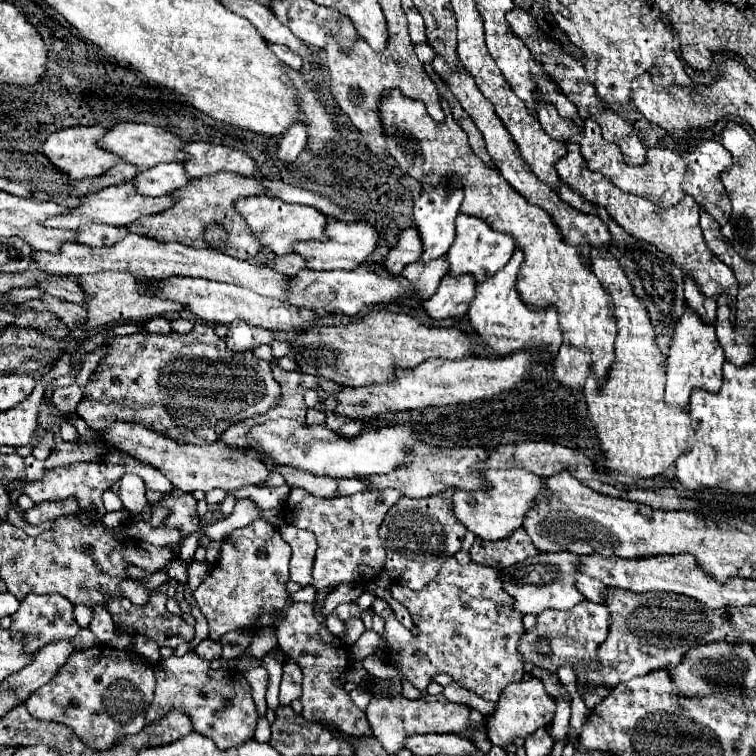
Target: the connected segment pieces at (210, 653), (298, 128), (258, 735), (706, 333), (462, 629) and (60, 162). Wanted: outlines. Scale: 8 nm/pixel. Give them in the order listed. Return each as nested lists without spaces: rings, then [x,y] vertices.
[[[205,638],[205,640],[201,640],[201,642],[197,644],[195,654],[197,654],[199,658],[203,658],[203,660],[217,660],[217,658],[221,658],[221,644]]]
[[[295,124],[289,128],[287,136],[279,140],[279,150],[277,150],[277,162],[283,166],[289,166],[297,160],[297,156],[301,154],[301,150],[305,148],[305,140],[307,140],[307,132],[301,124]]]
[[[265,716],[259,718],[259,724],[257,724],[257,730],[255,730],[255,736],[253,736],[257,742],[269,742],[271,738],[271,726],[267,722]]]
[[[685,308],[681,320],[675,326],[671,346],[669,346],[669,360],[667,360],[667,386],[665,386],[665,402],[675,408],[685,408],[689,404],[689,396],[693,388],[713,392],[721,388],[723,382],[723,362],[725,354],[717,342],[715,328],[711,324],[703,324],[693,310]]]
[[[455,558],[445,560],[445,564],[441,566],[437,578],[433,582],[429,582],[423,590],[413,592],[405,586],[395,584],[393,586],[393,598],[399,600],[399,604],[403,604],[415,626],[419,628],[419,636],[413,638],[413,646],[411,648],[395,648],[389,656],[387,662],[395,664],[399,674],[403,674],[415,688],[419,688],[421,692],[425,692],[427,684],[431,682],[431,678],[435,674],[449,674],[455,682],[461,682],[467,690],[479,694],[485,700],[493,700],[497,702],[501,690],[517,680],[523,680],[525,674],[525,662],[521,660],[521,656],[517,654],[517,642],[523,634],[523,614],[513,610],[513,598],[501,588],[501,580],[497,578],[497,570],[489,568],[489,566],[479,566],[469,562],[467,566],[461,566]]]
[[[75,126],[75,128],[65,128],[59,130],[59,136],[49,136],[43,144],[43,156],[61,172],[71,176],[73,180],[83,180],[89,176],[101,176],[105,170],[109,170],[113,164],[119,162],[119,156],[101,150],[95,140],[99,140],[107,128],[103,126]]]

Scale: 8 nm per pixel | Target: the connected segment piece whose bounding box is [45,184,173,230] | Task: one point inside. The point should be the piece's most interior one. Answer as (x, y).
(117, 205)

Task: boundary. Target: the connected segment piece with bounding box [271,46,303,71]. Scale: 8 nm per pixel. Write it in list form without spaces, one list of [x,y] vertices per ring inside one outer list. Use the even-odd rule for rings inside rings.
[[[273,46],[271,48],[281,62],[293,68],[294,70],[300,70],[303,64],[303,60],[299,60],[297,58],[297,54],[295,52],[291,52],[287,46]]]

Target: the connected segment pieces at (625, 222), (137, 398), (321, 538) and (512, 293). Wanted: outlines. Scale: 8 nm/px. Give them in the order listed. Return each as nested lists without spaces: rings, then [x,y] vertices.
[[[567,144],[567,154],[555,166],[557,166],[559,178],[567,186],[571,186],[575,192],[579,192],[581,198],[585,198],[587,202],[591,202],[595,206],[603,206],[609,212],[609,216],[627,234],[633,234],[633,238],[645,240],[645,242],[653,244],[657,250],[661,250],[663,254],[669,254],[669,258],[673,258],[673,264],[677,264],[687,278],[691,276],[705,296],[715,298],[719,294],[727,294],[727,302],[729,302],[729,306],[733,306],[735,296],[737,296],[737,280],[733,276],[733,270],[729,270],[729,266],[725,266],[719,258],[715,258],[711,254],[711,250],[705,246],[703,232],[699,226],[699,204],[693,198],[685,196],[685,200],[681,200],[677,206],[663,210],[661,206],[649,202],[647,198],[641,198],[635,194],[625,194],[625,192],[617,190],[605,176],[601,176],[597,172],[589,172],[589,168],[585,166],[585,160],[575,144]]]
[[[195,324],[189,334],[131,334],[113,338],[107,344],[107,356],[95,368],[91,380],[83,386],[83,398],[77,416],[95,432],[105,432],[113,422],[133,422],[149,426],[159,434],[169,434],[175,442],[207,446],[213,444],[223,430],[249,416],[265,414],[281,396],[279,384],[273,380],[271,364],[253,352],[231,352],[225,338],[219,338],[213,324]]]
[[[293,488],[285,502],[285,518],[289,524],[311,530],[317,538],[317,554],[313,564],[311,586],[317,592],[315,618],[325,626],[325,616],[321,612],[327,592],[343,582],[371,582],[383,570],[385,550],[379,540],[379,524],[383,522],[387,510],[401,498],[397,490],[371,490],[341,498],[315,498],[303,488]]]
[[[515,250],[511,260],[499,272],[495,272],[489,280],[477,284],[477,294],[467,310],[467,316],[473,332],[483,340],[487,348],[493,350],[495,356],[507,356],[517,350],[537,350],[541,354],[539,362],[545,364],[545,320],[557,320],[557,312],[553,308],[533,310],[525,306],[525,302],[515,290],[521,262],[523,252]]]

